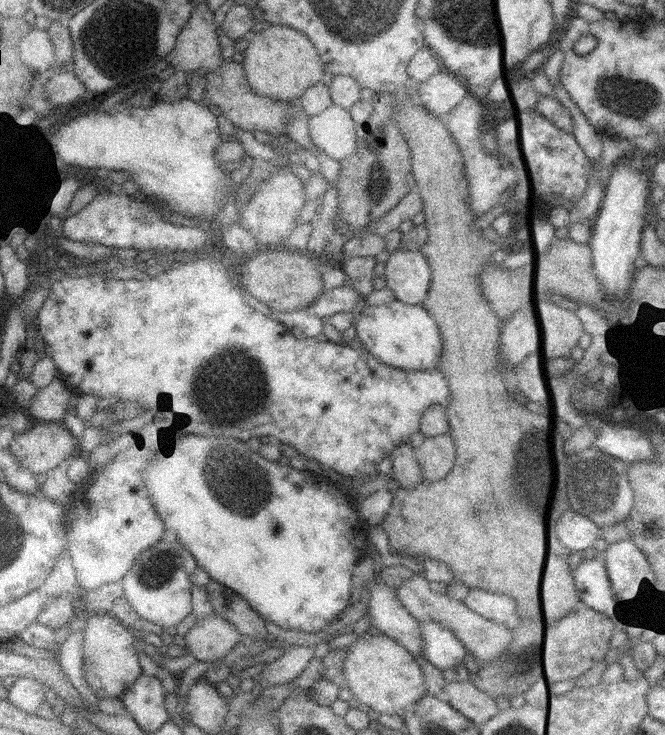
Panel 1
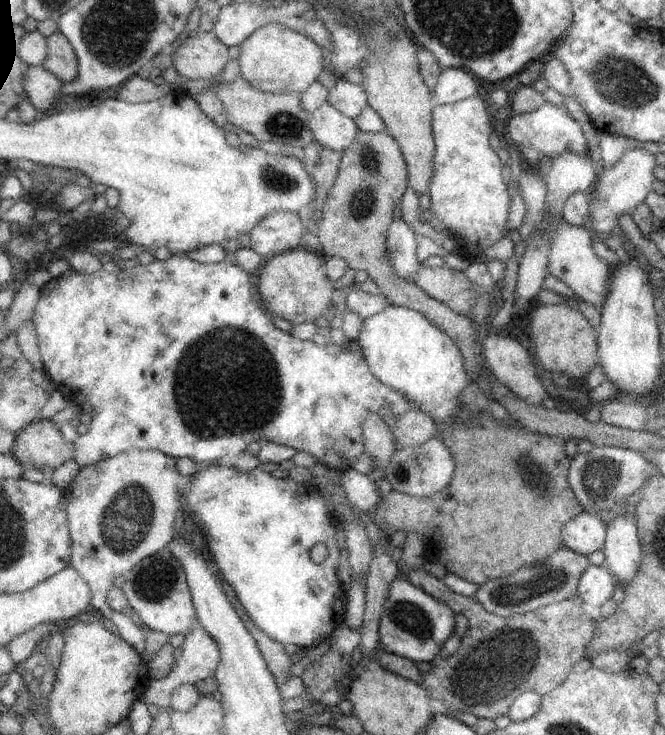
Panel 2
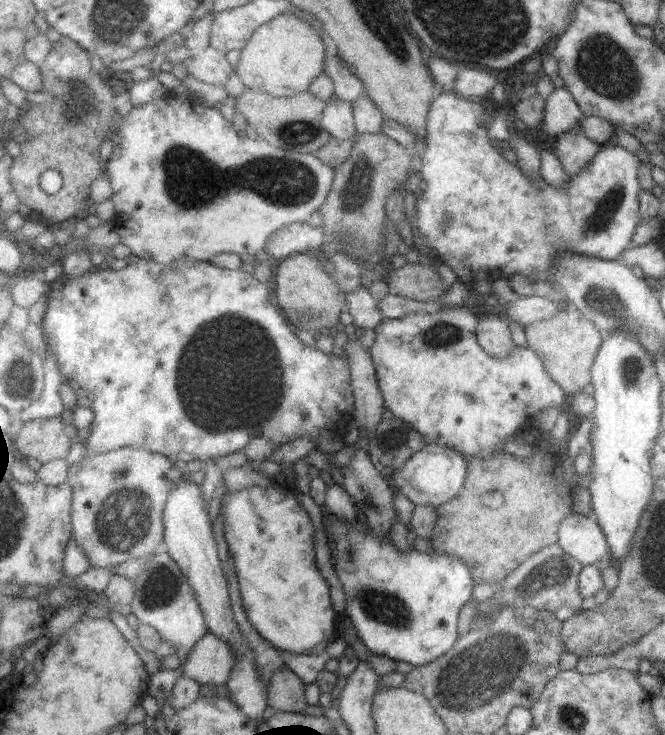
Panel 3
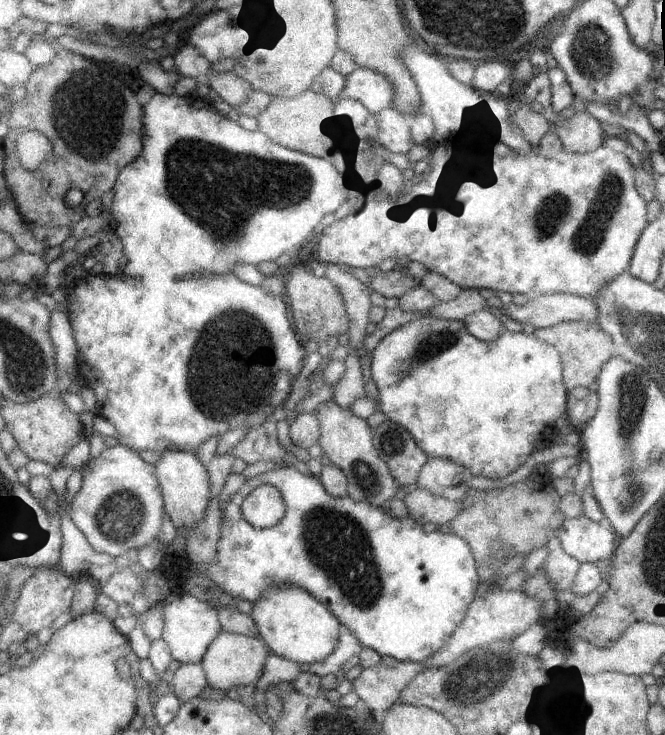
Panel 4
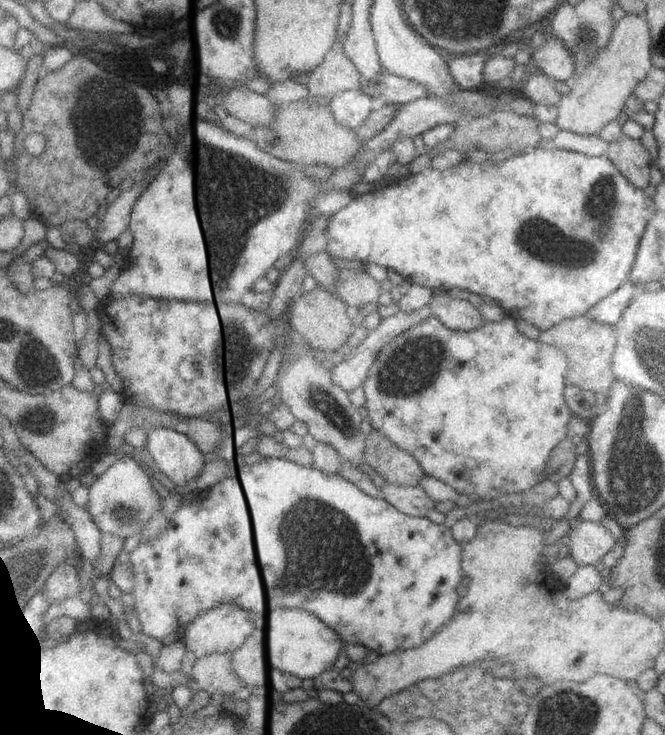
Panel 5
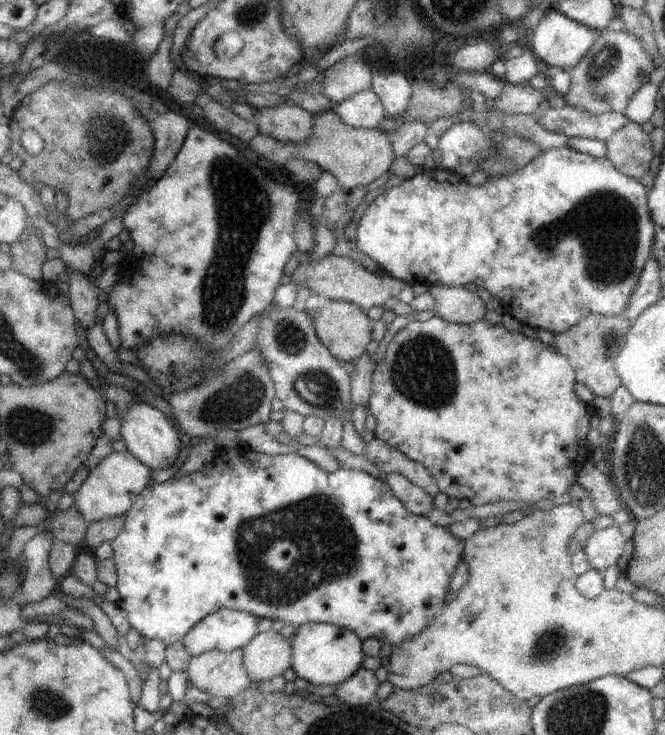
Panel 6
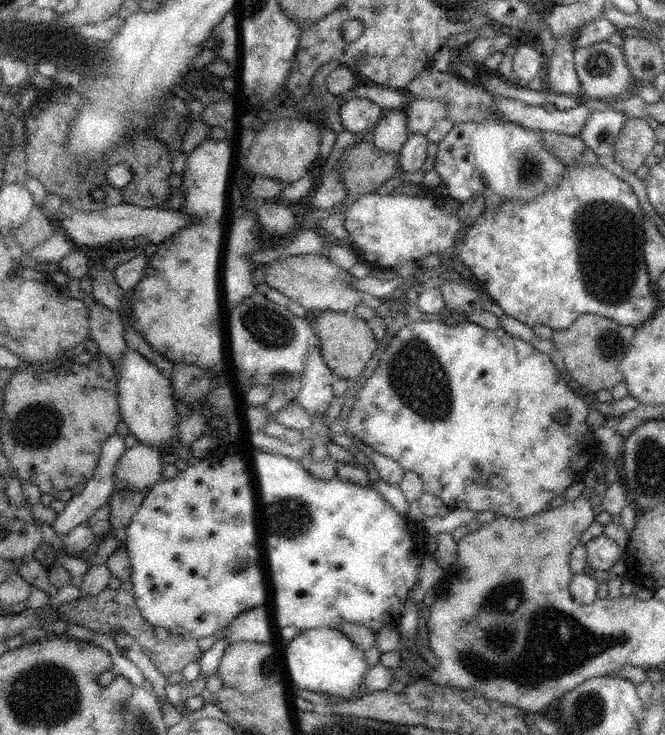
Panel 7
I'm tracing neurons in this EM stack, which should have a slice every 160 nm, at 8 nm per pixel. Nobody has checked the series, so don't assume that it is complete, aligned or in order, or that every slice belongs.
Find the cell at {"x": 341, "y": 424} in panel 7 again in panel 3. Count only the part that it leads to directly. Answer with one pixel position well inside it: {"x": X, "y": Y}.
{"x": 433, "y": 372}

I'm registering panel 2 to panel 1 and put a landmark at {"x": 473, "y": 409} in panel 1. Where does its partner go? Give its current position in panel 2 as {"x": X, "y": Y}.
{"x": 463, "y": 410}

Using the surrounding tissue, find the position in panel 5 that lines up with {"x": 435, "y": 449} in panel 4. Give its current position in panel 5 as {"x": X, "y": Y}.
{"x": 426, "y": 450}

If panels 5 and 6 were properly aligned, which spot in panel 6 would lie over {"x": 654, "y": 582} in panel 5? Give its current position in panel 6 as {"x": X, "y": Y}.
{"x": 658, "y": 582}

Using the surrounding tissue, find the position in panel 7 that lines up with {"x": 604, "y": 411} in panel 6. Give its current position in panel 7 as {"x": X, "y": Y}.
{"x": 597, "y": 411}

